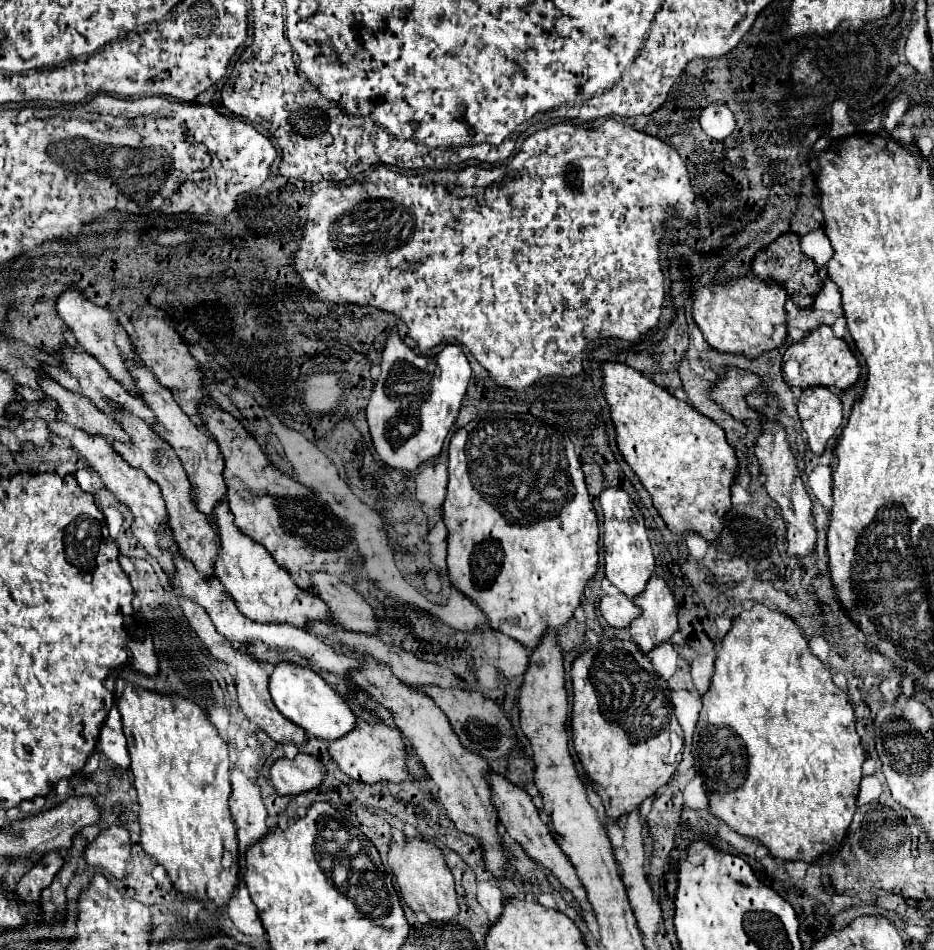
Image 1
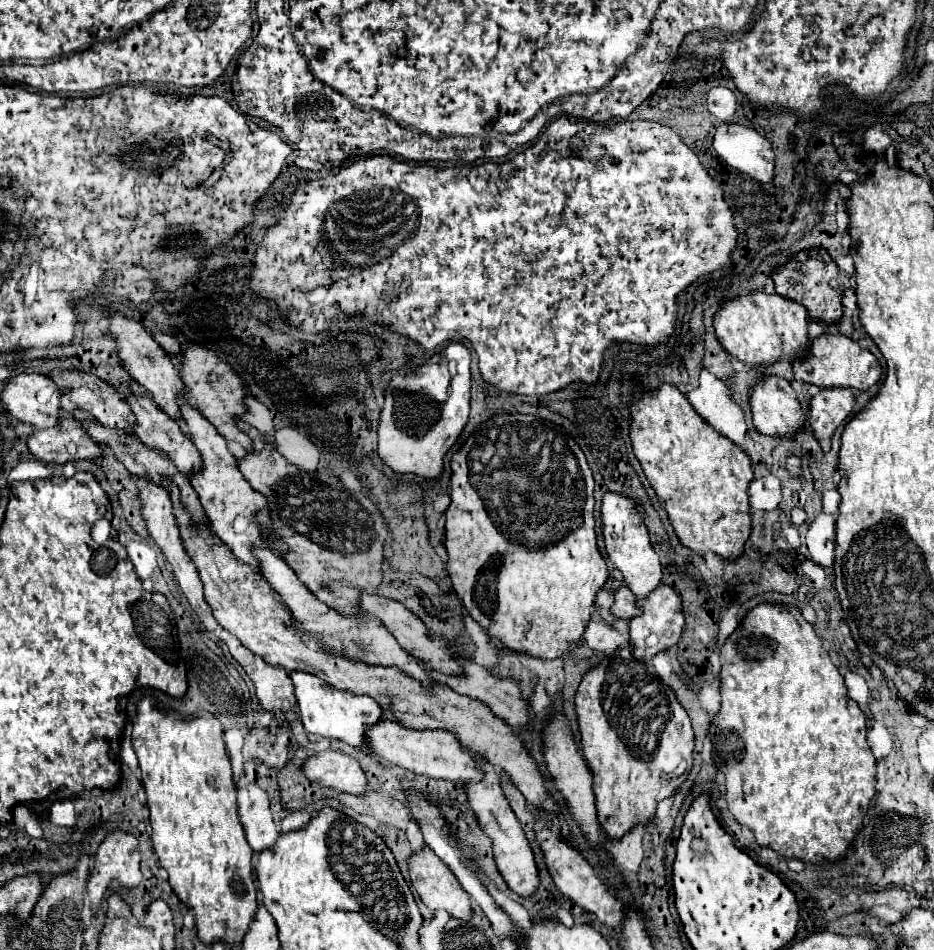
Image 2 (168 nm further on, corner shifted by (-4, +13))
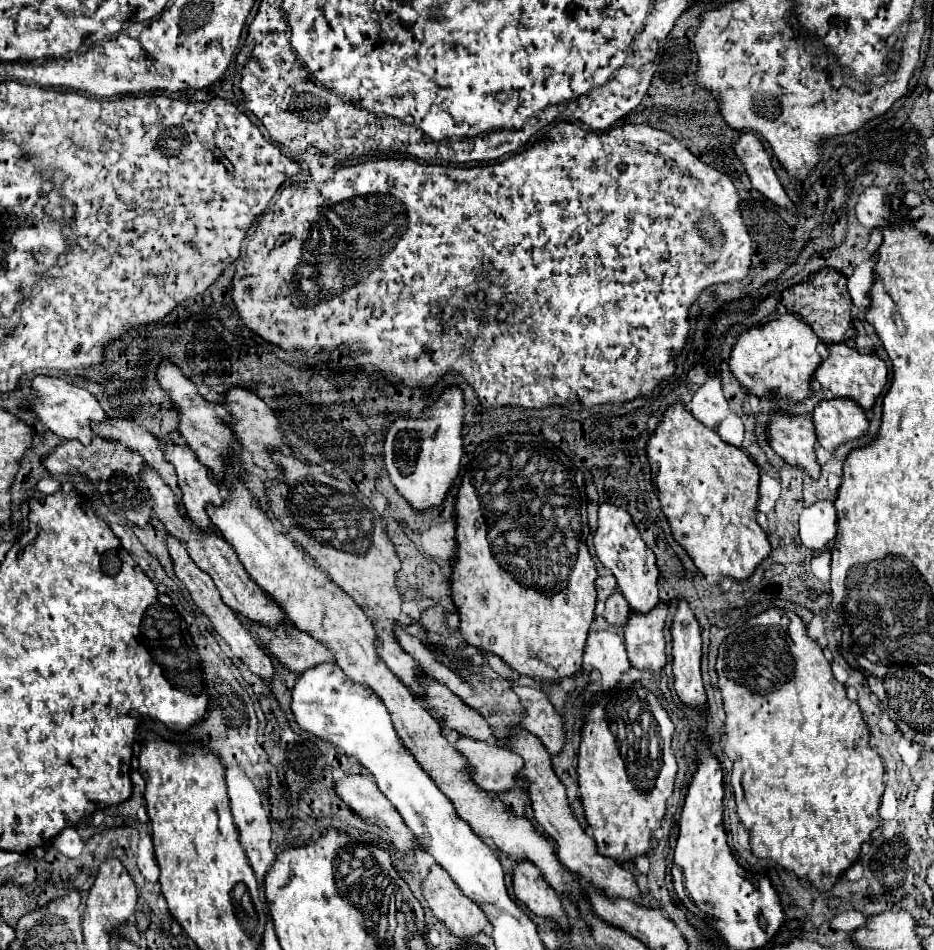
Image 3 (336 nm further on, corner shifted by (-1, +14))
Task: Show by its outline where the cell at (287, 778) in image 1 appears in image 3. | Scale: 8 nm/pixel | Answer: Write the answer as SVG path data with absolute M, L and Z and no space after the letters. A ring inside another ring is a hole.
M348 773L346 777L334 781L334 791L336 791L336 793L344 799L344 803L346 803L356 815L360 815L366 823L378 825L378 827L382 827L384 831L388 831L396 849L400 849L402 853L410 853L410 851L412 851L412 847L416 845L416 839L412 837L410 829L404 825L404 821L402 821L402 817L396 813L396 809L390 805L390 801L384 797L384 793L380 793L380 789L378 789L378 785L376 785L374 779L364 777L364 775L350 775L350 773Z

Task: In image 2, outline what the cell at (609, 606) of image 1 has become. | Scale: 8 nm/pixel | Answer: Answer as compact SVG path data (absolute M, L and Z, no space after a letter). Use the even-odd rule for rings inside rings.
M621 586L615 592L615 604L611 606L611 614L617 616L617 618L623 618L623 620L629 620L629 618L635 618L635 616L641 614L637 600L631 594L631 590L627 590L627 586Z

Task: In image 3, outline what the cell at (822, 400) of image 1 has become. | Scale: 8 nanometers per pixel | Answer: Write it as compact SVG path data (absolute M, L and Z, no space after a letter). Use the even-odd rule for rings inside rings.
M848 397L824 399L814 409L814 427L820 445L834 451L840 443L866 433L868 419L860 405Z

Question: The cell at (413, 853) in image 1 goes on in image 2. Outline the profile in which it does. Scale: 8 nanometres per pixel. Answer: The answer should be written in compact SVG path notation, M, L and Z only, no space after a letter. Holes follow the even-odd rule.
M425 846L421 852L413 854L409 858L409 874L411 874L411 884L417 890L417 894L421 896L421 900L425 902L427 908L437 908L437 910L445 910L451 916L459 918L461 922L471 920L473 916L473 906L471 906L471 898L469 894L461 888L461 884L457 882L457 878L451 874L451 870L435 856L435 852Z

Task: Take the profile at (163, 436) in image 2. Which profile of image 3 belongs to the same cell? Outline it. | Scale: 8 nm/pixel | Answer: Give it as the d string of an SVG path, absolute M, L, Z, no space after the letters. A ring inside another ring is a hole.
M168 441L164 445L164 457L176 469L178 487L182 491L182 503L184 503L190 519L202 529L212 527L210 519L206 515L206 505L208 503L222 505L224 497L222 497L222 489L214 481L212 473L208 475L208 467L196 459L192 449L176 445L172 441Z

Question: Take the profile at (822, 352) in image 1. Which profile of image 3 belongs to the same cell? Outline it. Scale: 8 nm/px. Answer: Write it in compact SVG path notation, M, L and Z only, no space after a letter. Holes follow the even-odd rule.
M830 343L828 357L816 369L814 379L824 389L832 391L834 397L850 397L862 409L872 409L876 397L882 393L884 385L888 383L888 369L886 369L886 363L876 353L866 355L866 353L858 353L856 349L852 349L844 343Z

